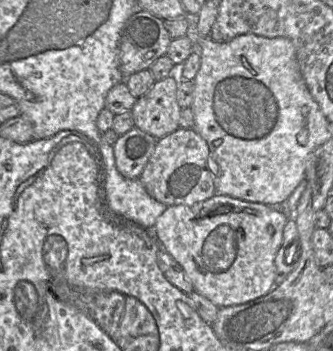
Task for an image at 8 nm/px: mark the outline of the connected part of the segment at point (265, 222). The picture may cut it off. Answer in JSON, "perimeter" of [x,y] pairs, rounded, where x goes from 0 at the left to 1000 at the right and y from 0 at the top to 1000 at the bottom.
{"perimeter":[[[646,553],[622,570],[577,584],[502,587],[471,621],[456,664],[477,704],[505,718],[553,766],[583,829],[664,877],[760,858],[802,838],[823,818],[823,744],[868,618],[850,587],[808,587]]]}

